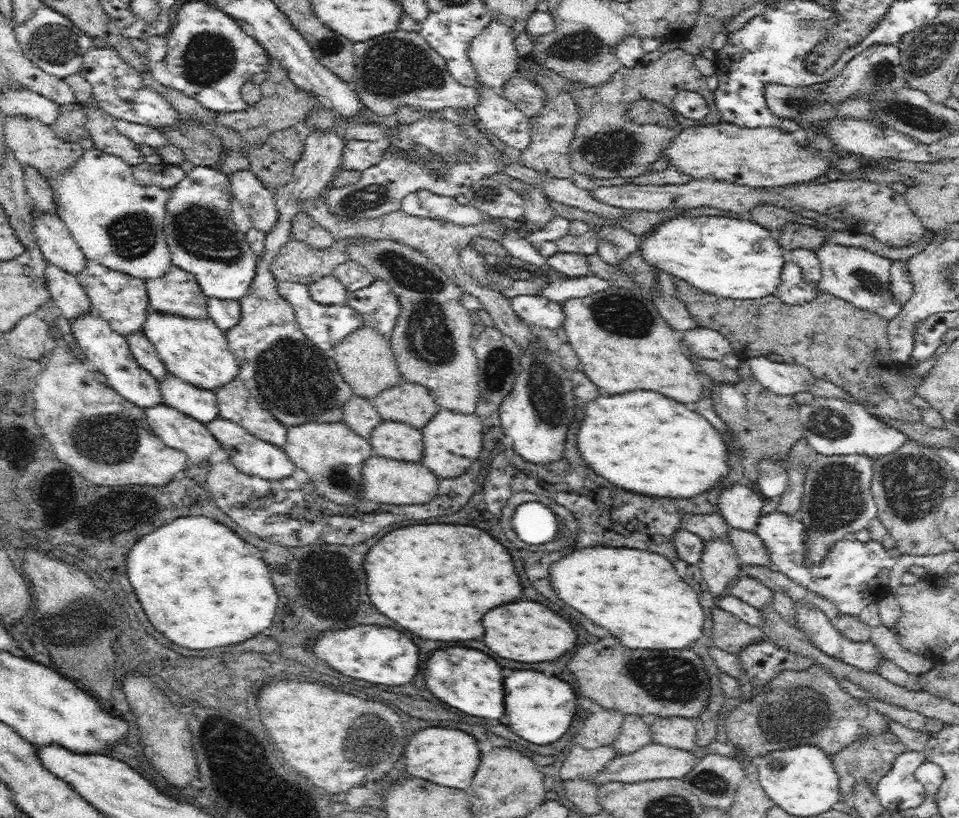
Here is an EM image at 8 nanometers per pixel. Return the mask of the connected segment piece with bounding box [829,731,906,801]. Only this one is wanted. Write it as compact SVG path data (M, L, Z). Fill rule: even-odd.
M888 731L878 734L878 736L866 736L866 738L858 739L846 748L829 755L838 775L841 798L850 801L858 782L865 782L870 790L875 791L879 780L892 768L896 756L904 751L906 751L906 746L891 731Z

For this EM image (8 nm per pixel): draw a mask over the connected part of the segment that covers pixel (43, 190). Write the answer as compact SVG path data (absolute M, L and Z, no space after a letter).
M23 165L24 186L28 192L29 200L38 213L56 213L52 187L46 177L37 172L32 165Z

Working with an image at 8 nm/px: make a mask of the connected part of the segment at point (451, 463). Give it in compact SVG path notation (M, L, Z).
M442 409L422 428L423 457L421 463L429 468L439 479L460 476L478 458L482 444L483 422L476 414L464 414L458 411Z

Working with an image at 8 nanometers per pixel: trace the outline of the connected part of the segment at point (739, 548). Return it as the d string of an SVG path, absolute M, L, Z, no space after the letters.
M730 528L727 535L742 564L768 565L772 568L765 544L754 531Z

